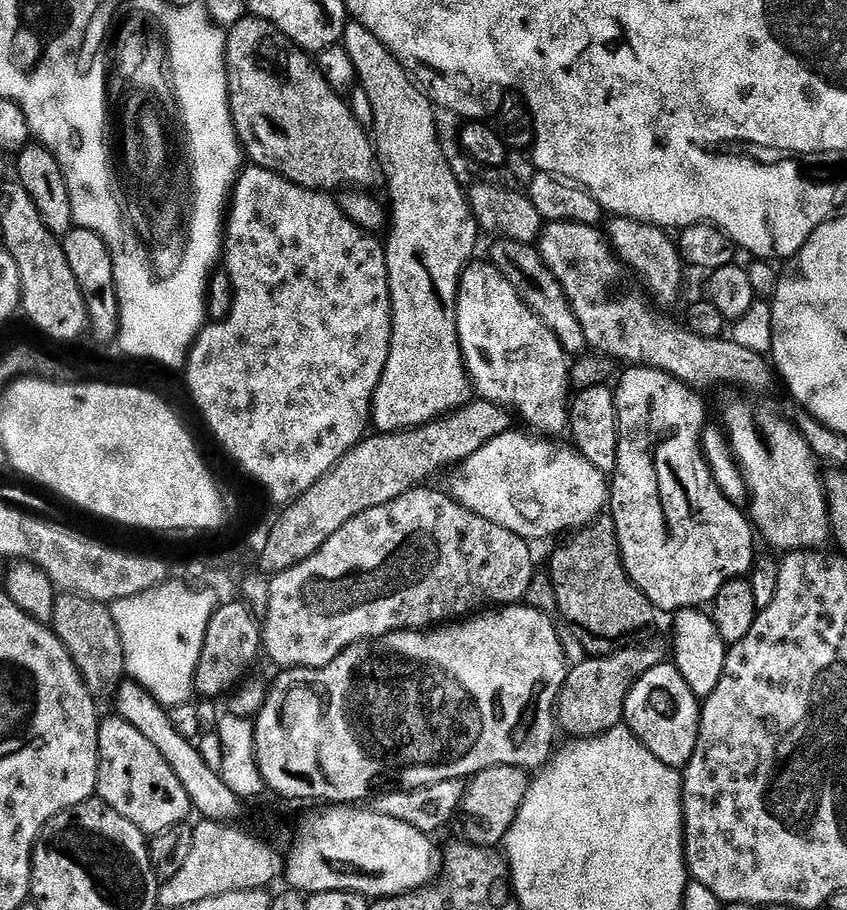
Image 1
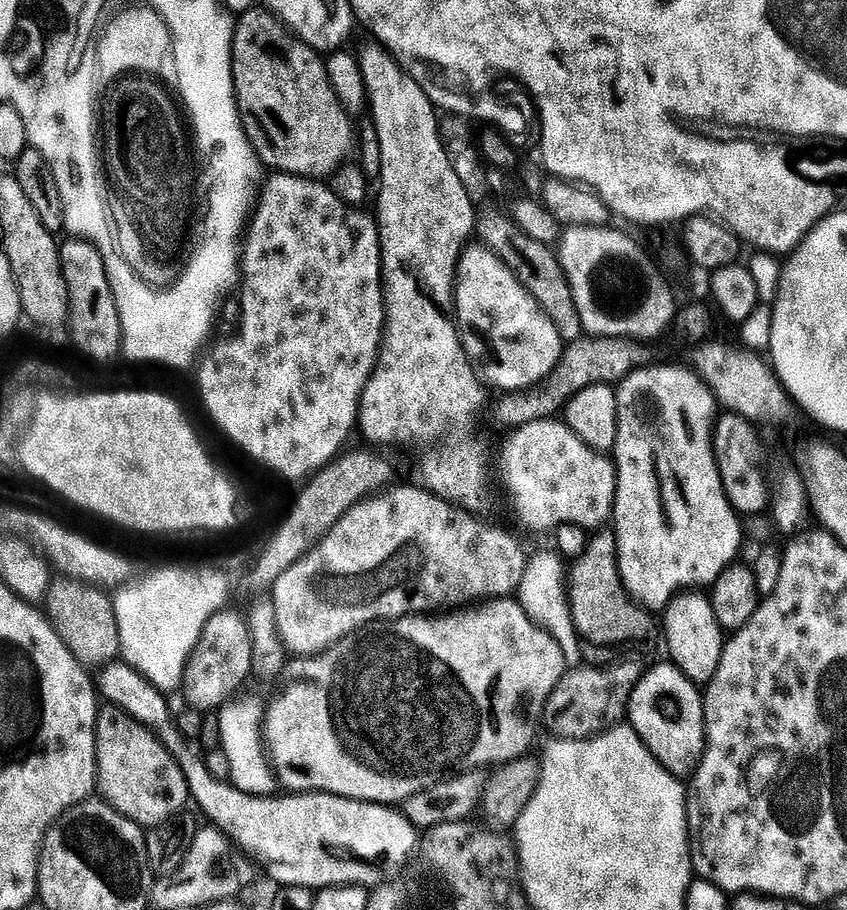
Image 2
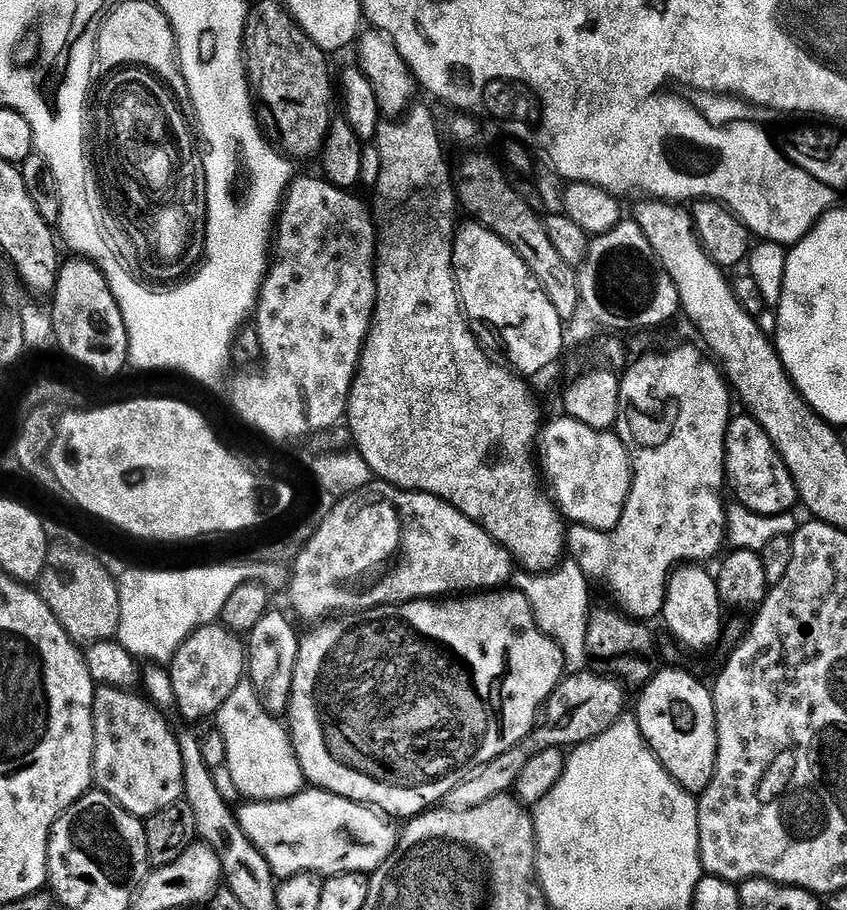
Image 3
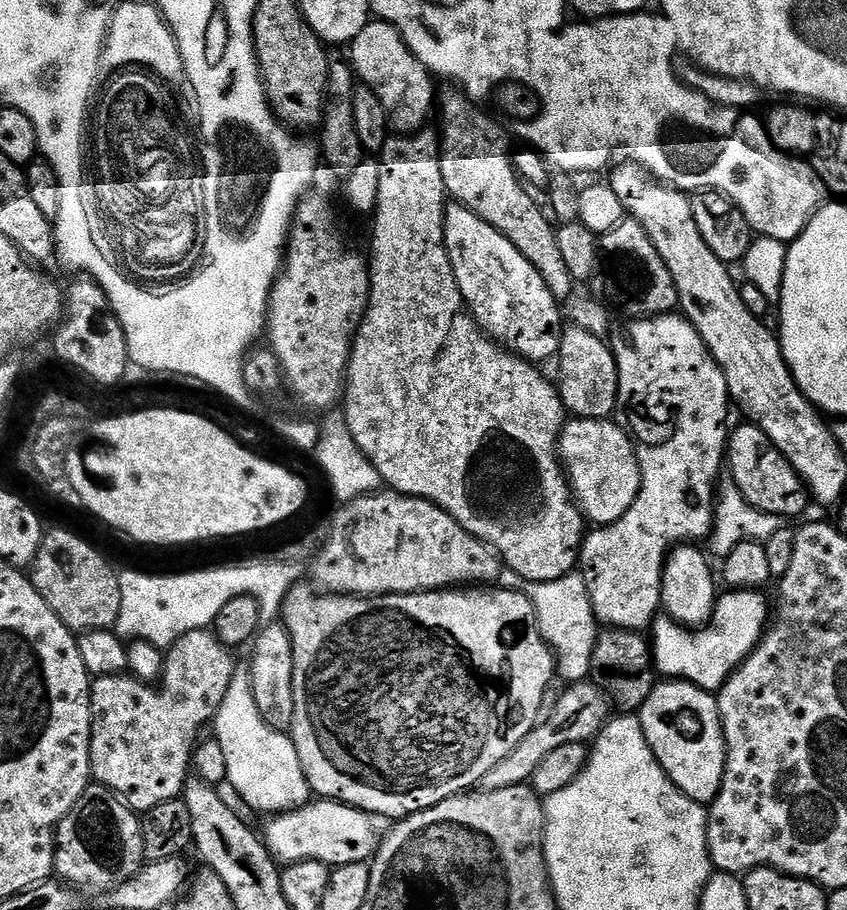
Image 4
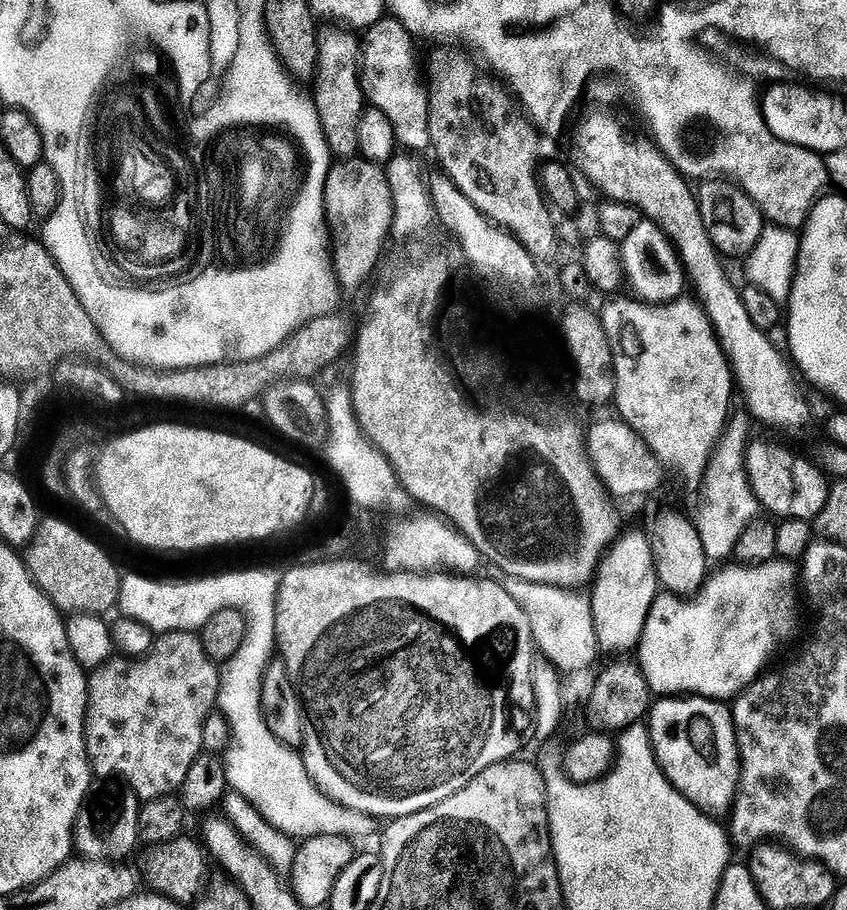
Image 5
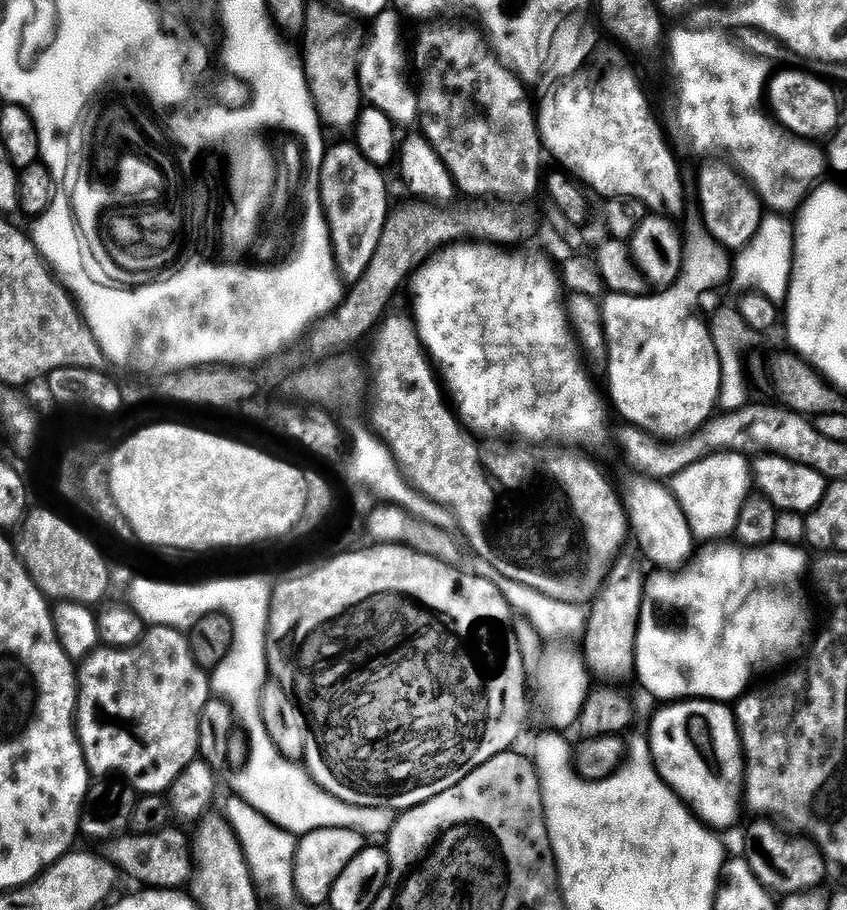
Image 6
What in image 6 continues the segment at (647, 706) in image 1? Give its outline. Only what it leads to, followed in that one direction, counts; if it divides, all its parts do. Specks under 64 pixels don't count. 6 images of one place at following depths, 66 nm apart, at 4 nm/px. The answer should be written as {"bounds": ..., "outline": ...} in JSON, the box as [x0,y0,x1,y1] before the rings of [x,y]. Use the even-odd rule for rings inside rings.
{"bounds":[647,698,744,830],"outline":[[[689,698],[679,702],[669,703],[655,713],[650,721],[652,732],[647,733],[648,742],[652,746],[652,762],[656,765],[663,780],[669,788],[688,805],[689,809],[709,828],[721,830],[728,828],[742,812],[742,797],[744,795],[744,750],[740,743],[740,732],[737,728],[733,709],[727,703],[715,700]]]}

